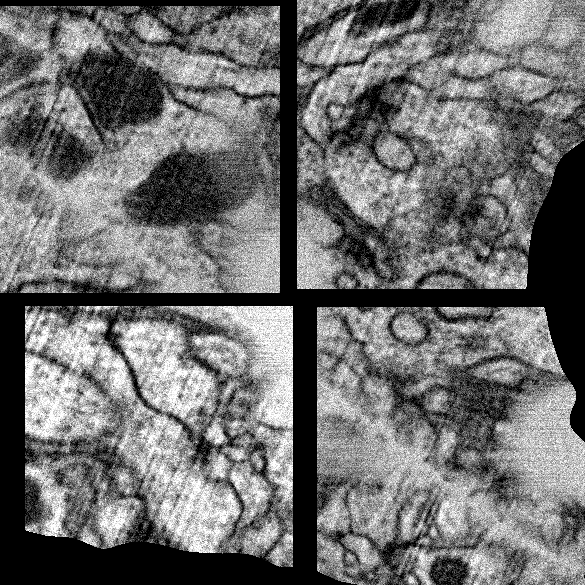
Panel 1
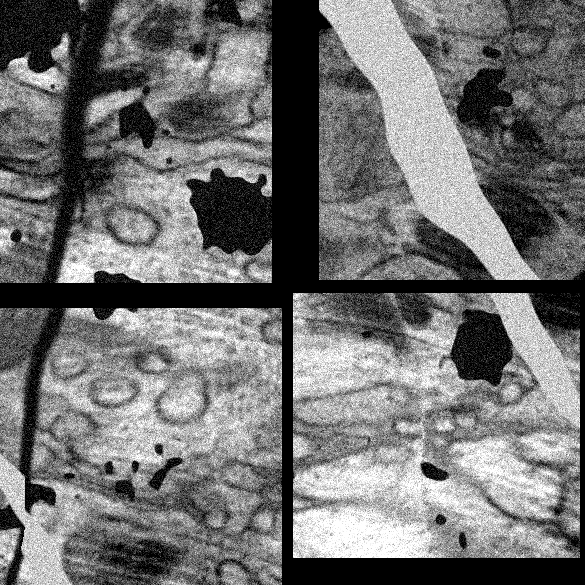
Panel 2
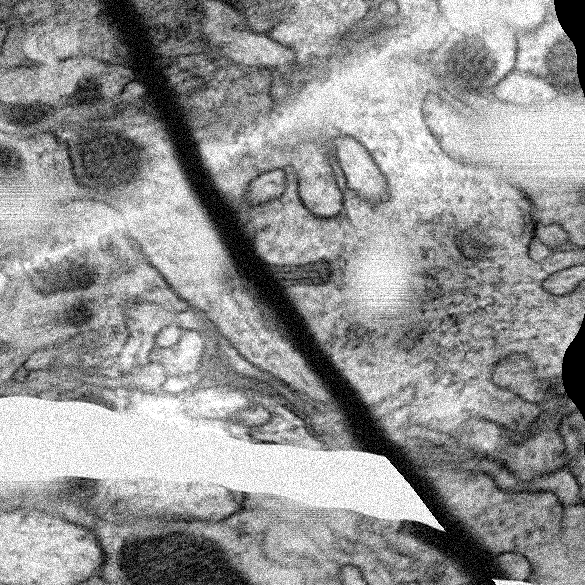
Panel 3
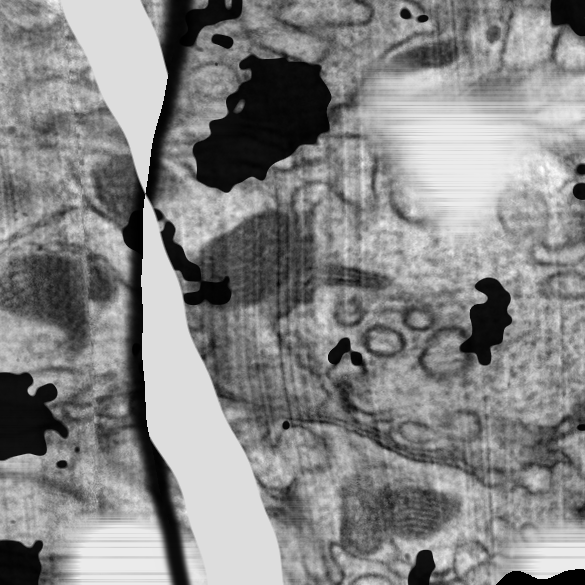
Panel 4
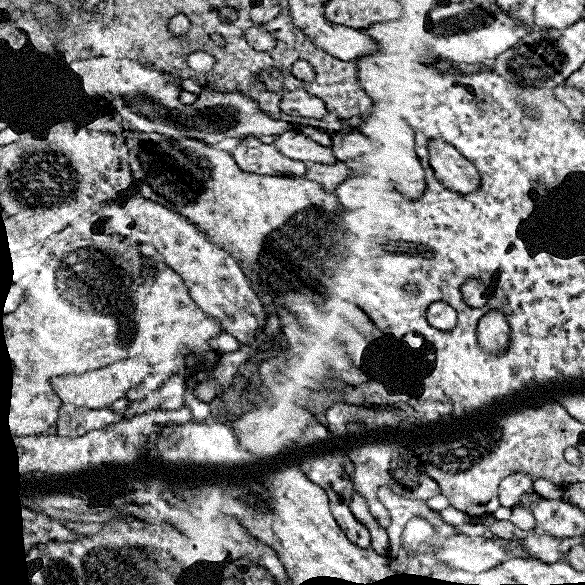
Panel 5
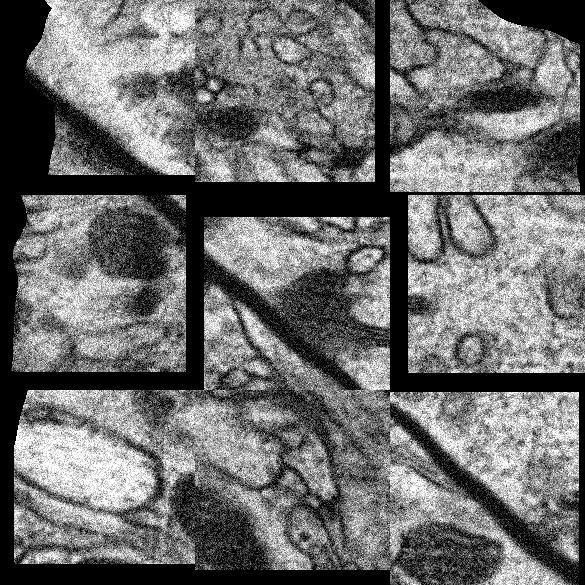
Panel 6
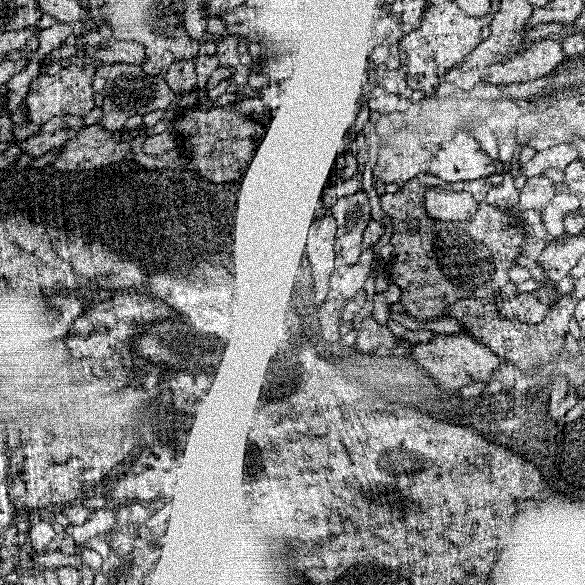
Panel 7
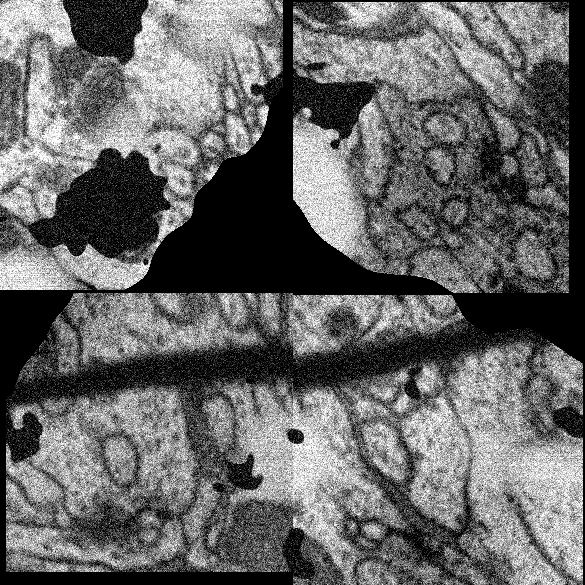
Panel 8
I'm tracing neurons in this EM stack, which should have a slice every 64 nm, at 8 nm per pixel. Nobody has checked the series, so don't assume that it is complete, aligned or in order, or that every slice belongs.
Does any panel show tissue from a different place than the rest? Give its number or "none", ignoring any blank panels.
7

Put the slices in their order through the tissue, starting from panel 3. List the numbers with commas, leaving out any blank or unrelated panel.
3, 6, 5, 4, 2, 8, 1

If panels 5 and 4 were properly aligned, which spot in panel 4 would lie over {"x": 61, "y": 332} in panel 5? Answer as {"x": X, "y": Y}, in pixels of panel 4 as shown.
{"x": 0, "y": 339}

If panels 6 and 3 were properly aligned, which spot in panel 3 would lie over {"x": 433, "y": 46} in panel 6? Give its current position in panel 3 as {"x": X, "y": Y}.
{"x": 288, "y": 0}

